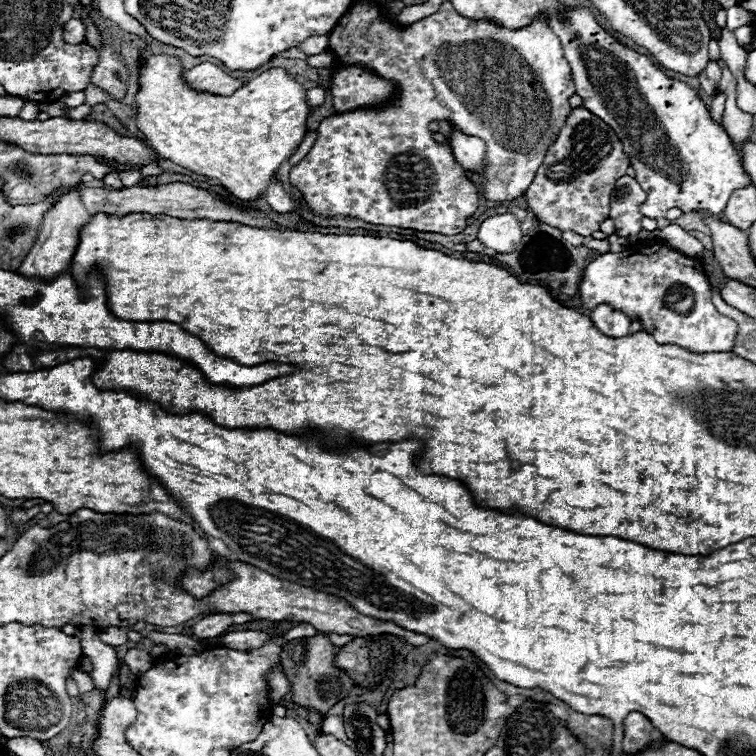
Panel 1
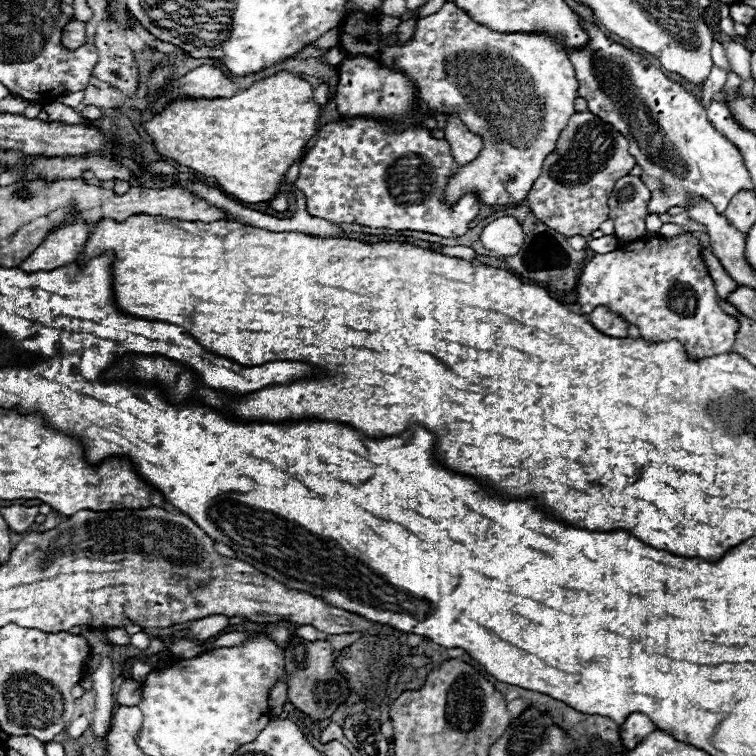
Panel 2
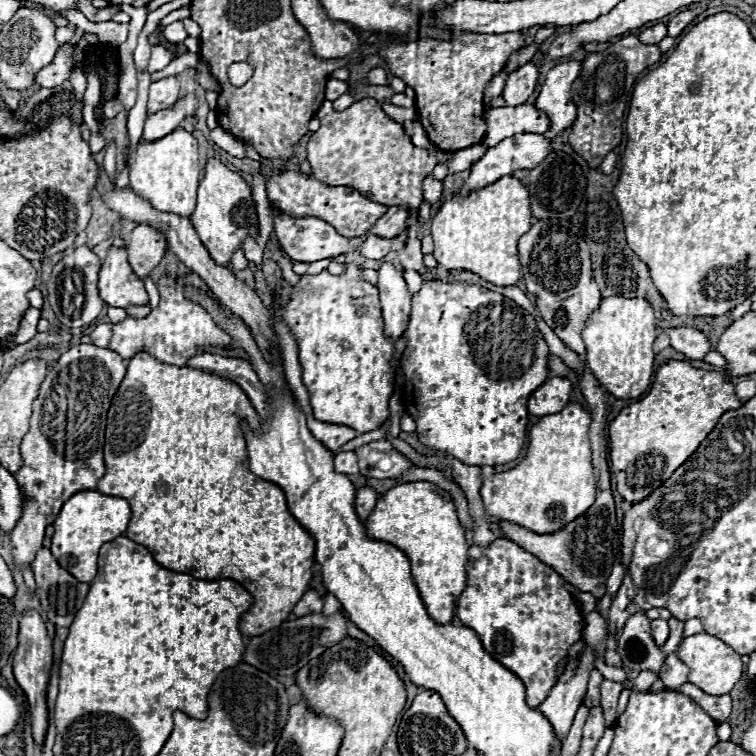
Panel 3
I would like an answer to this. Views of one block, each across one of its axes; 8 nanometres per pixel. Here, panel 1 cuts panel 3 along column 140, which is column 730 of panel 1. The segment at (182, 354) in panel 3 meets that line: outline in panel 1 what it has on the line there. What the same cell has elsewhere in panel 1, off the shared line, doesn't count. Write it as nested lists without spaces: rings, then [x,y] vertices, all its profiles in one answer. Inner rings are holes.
[[[662,240],[596,256],[582,272],[580,300],[582,310],[592,310],[596,304],[612,304],[632,322],[638,320],[642,330],[654,336],[656,342],[678,344],[696,354],[730,352],[738,332],[738,324],[722,316],[712,304],[712,286],[702,264]]]

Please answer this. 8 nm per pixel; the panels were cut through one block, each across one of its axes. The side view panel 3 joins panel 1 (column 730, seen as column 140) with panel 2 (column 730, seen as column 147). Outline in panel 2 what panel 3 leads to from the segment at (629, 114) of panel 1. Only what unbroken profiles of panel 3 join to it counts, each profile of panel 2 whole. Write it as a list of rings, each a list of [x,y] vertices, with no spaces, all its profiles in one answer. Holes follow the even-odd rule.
[[[580,18],[580,26],[588,34],[588,44],[578,50],[566,48],[568,60],[572,62],[576,72],[578,96],[588,102],[588,110],[592,114],[614,126],[628,140],[628,152],[634,156],[636,166],[642,168],[640,180],[644,182],[644,186],[650,190],[652,196],[646,208],[648,214],[660,216],[672,206],[688,208],[694,204],[692,198],[696,196],[708,200],[718,214],[724,214],[728,202],[736,192],[754,188],[750,174],[744,166],[742,154],[724,134],[720,134],[710,124],[710,120],[706,118],[706,108],[692,92],[688,92],[680,82],[668,80],[664,72],[654,64],[650,64],[650,60],[646,60],[644,56],[634,54],[630,48],[624,48],[614,40],[608,40],[606,34],[596,24]]]

